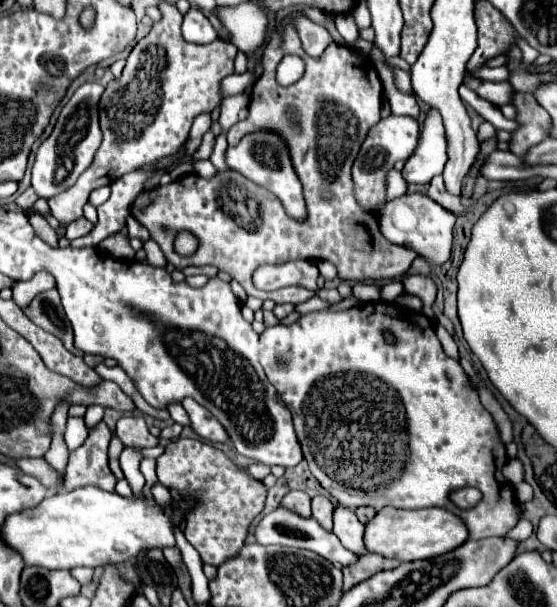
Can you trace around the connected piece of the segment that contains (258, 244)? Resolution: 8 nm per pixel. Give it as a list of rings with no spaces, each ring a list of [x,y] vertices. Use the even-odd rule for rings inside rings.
[[[289,23],[284,27],[283,33],[277,30],[271,32],[269,42],[263,50],[263,76],[255,82],[253,92],[251,92],[251,102],[249,102],[249,114],[245,120],[237,122],[227,133],[227,142],[229,146],[236,146],[245,134],[255,132],[255,130],[275,130],[285,138],[289,148],[291,160],[295,171],[301,180],[303,186],[303,196],[307,209],[307,220],[293,220],[287,216],[283,204],[269,194],[265,188],[259,188],[245,176],[233,170],[217,172],[213,178],[201,178],[197,174],[187,174],[167,186],[157,186],[151,190],[139,192],[131,206],[131,216],[135,216],[149,232],[155,242],[159,242],[159,248],[163,250],[167,262],[171,262],[177,270],[183,270],[185,266],[203,266],[203,264],[213,264],[219,270],[227,272],[233,280],[237,280],[249,296],[261,298],[261,300],[273,300],[277,304],[291,302],[291,304],[301,304],[307,298],[311,298],[311,292],[301,287],[286,287],[275,292],[263,292],[257,290],[251,276],[253,272],[263,266],[271,264],[285,264],[291,260],[327,260],[335,264],[337,276],[343,280],[385,280],[385,278],[397,278],[405,274],[415,260],[415,252],[407,250],[405,246],[395,246],[391,242],[383,242],[381,230],[379,230],[379,218],[375,212],[369,212],[357,204],[357,198],[353,196],[353,178],[351,178],[351,166],[353,160],[357,158],[357,152],[369,132],[371,126],[379,122],[379,106],[381,106],[381,82],[375,76],[375,68],[371,62],[367,62],[367,56],[363,56],[357,50],[351,50],[347,46],[331,44],[318,58],[313,58],[305,54],[301,48],[301,40],[294,25]],[[285,54],[295,54],[309,64],[305,68],[303,80],[291,84],[291,86],[279,86],[275,80],[275,68],[281,62]],[[293,108],[299,116],[299,122],[291,122],[285,112]],[[329,192],[329,198],[323,194]],[[179,232],[191,232],[199,246],[191,256],[181,256],[175,252],[175,238]]]

